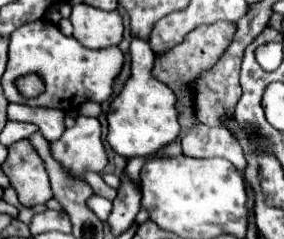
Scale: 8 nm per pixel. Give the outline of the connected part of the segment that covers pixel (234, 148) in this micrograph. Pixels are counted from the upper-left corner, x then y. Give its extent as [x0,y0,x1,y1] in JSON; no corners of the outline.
[182,125,246,171]

